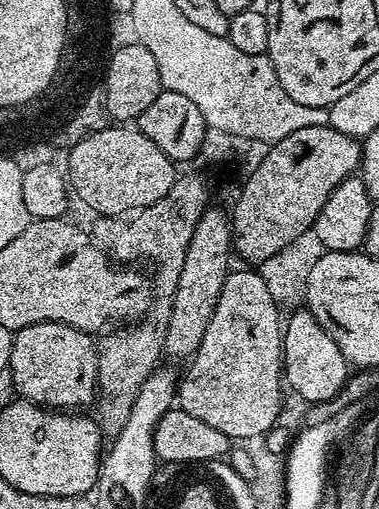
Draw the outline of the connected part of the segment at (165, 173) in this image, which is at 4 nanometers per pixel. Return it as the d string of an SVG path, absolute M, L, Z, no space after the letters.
M108 127L89 134L66 154L66 180L70 188L95 212L104 217L118 217L134 209L157 203L173 187L177 176L176 162L170 161L135 127Z

